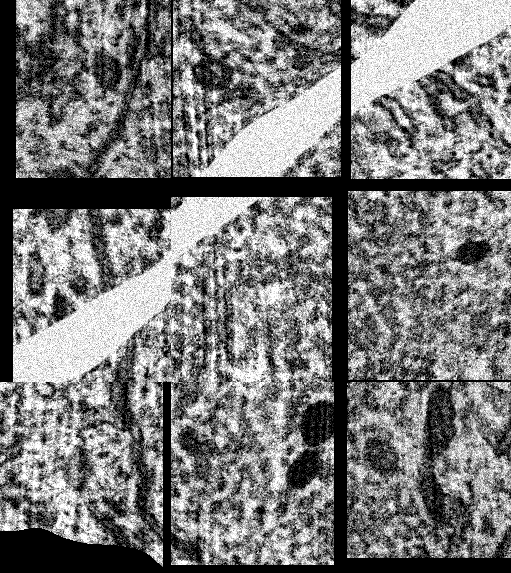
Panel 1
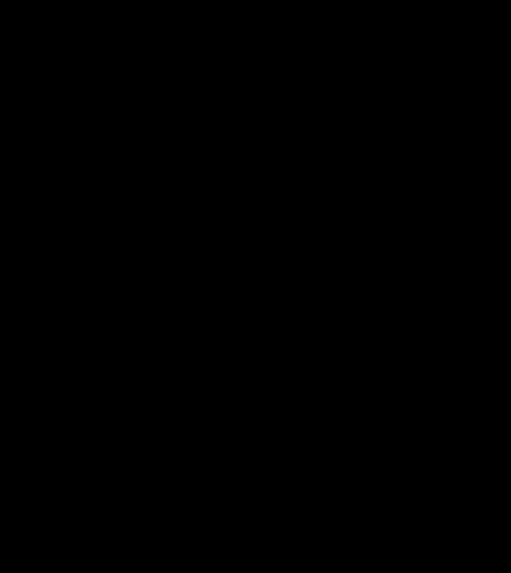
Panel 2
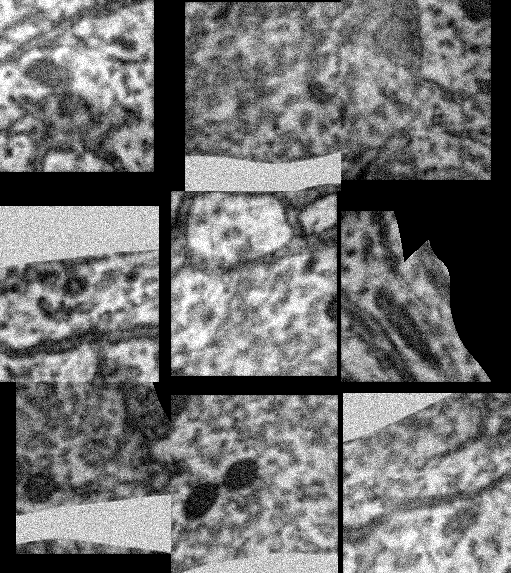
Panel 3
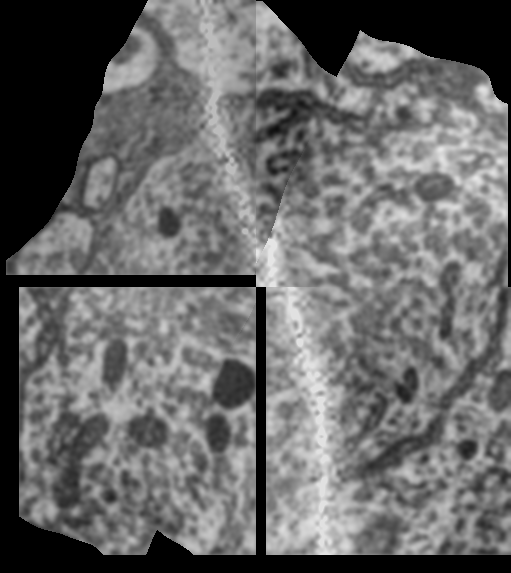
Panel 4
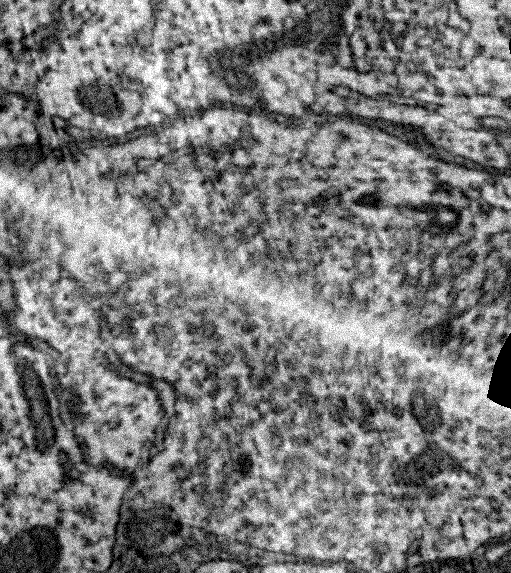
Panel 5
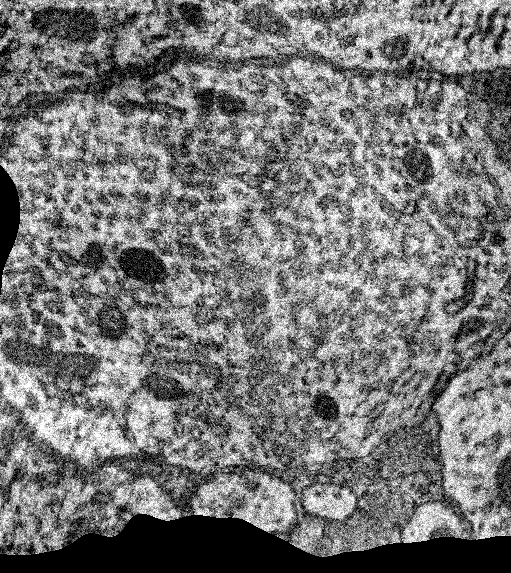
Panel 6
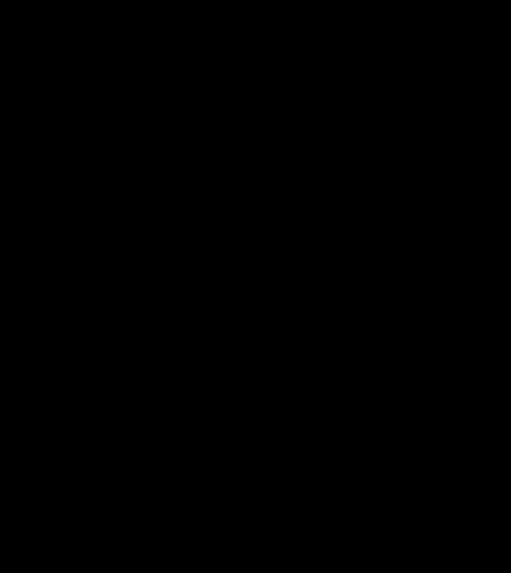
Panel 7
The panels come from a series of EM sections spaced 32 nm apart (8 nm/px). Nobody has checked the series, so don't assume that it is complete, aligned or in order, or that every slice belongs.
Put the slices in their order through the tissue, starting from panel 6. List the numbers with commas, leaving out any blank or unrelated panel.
6, 4, 1, 3, 5

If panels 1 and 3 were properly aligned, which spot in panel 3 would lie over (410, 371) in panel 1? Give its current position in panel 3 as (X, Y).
(229, 413)

